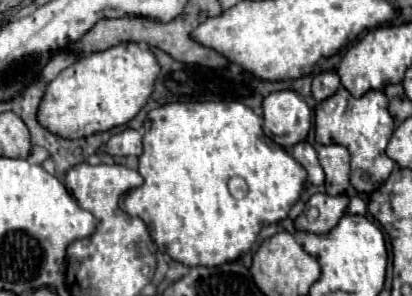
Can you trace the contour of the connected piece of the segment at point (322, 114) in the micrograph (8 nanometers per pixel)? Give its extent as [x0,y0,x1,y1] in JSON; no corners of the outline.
[314,88,396,192]

